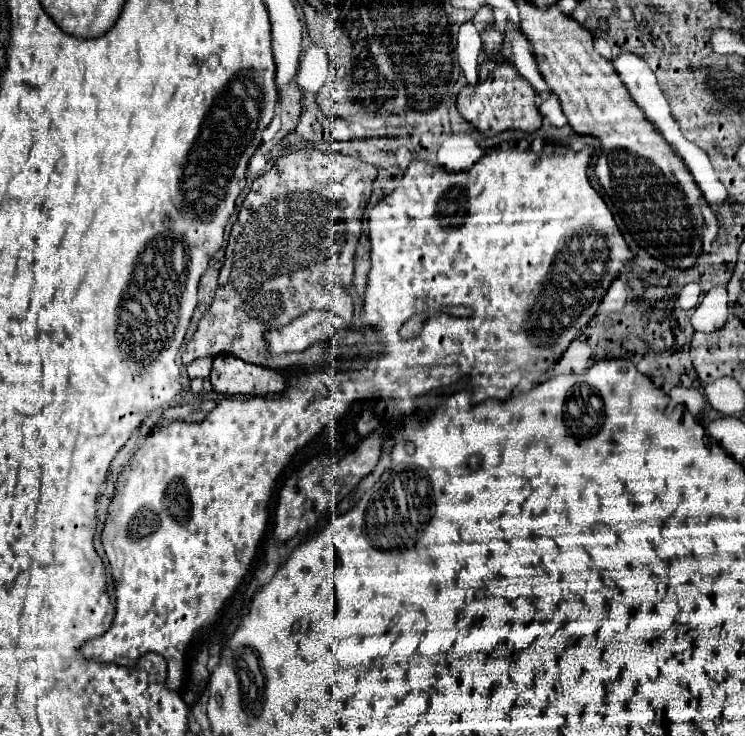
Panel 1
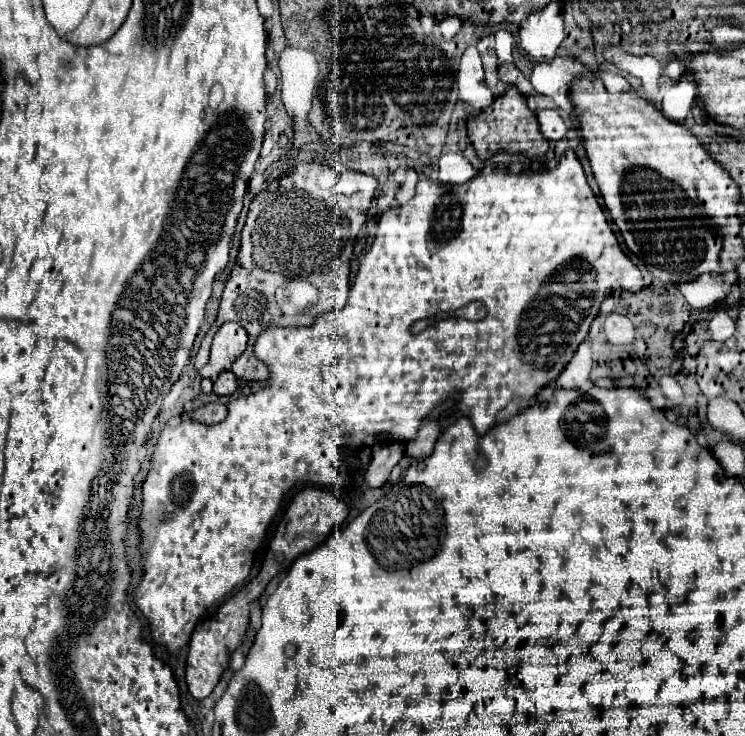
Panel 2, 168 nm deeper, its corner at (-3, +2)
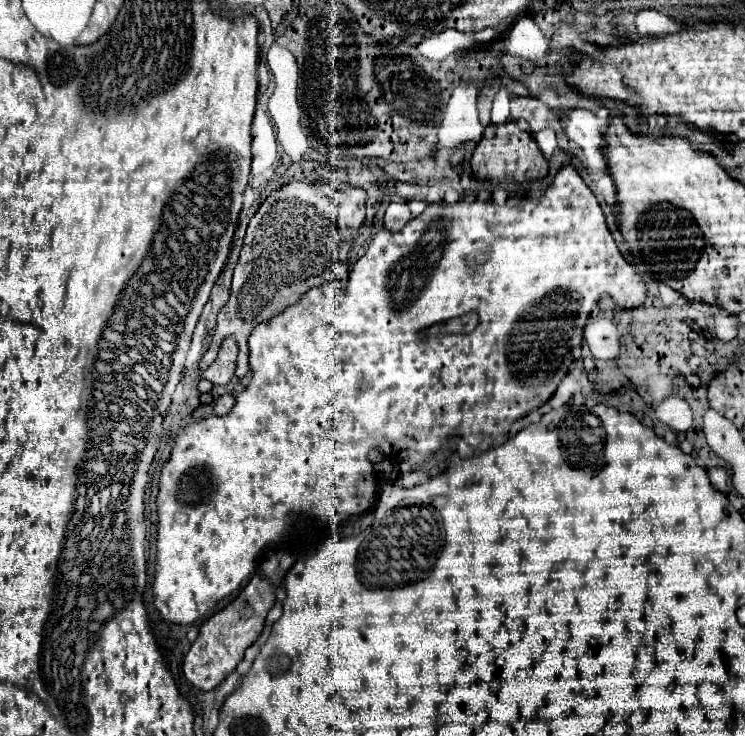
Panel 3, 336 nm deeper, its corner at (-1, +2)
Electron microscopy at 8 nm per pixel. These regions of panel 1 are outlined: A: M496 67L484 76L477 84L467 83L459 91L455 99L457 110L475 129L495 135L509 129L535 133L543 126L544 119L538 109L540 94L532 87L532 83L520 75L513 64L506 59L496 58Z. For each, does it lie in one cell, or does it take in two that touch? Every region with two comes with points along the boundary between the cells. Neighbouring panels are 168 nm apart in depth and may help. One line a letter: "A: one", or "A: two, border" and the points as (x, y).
A: one

